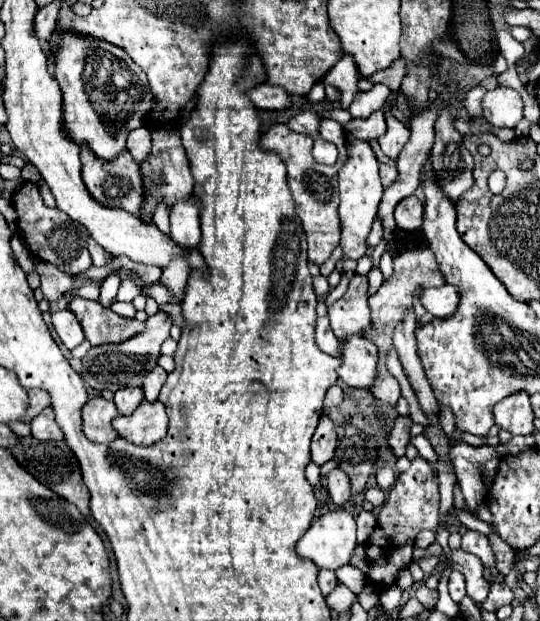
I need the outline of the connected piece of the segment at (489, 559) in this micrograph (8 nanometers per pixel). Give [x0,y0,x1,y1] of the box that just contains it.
[461,531,497,571]

